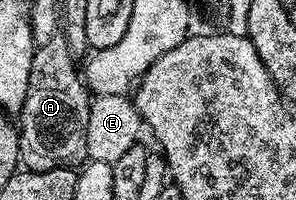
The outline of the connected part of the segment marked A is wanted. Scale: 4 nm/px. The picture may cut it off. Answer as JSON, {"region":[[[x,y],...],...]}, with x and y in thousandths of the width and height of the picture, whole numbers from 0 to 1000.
{"region":[[[193,170],[169,190],[169,210],[132,225],[108,295],[108,345],[101,350],[101,430],[88,450],[88,510],[74,550],[61,565],[61,655],[68,665],[68,820],[98,860],[152,860],[186,840],[257,840],[280,825],[297,800],[297,755],[291,750],[291,610],[304,590],[304,465],[297,425],[264,335],[260,285],[247,280],[236,230],[223,230],[223,190],[213,170]]]}

